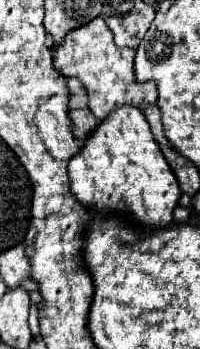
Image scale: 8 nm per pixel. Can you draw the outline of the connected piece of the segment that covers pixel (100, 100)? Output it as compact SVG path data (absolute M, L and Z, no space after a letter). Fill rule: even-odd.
M101 17L67 33L63 43L53 47L53 65L63 77L77 77L89 93L89 109L97 119L105 119L113 109L123 105L141 107L143 103L157 101L157 87L153 83L137 83L133 75L135 49L117 47L113 33Z

